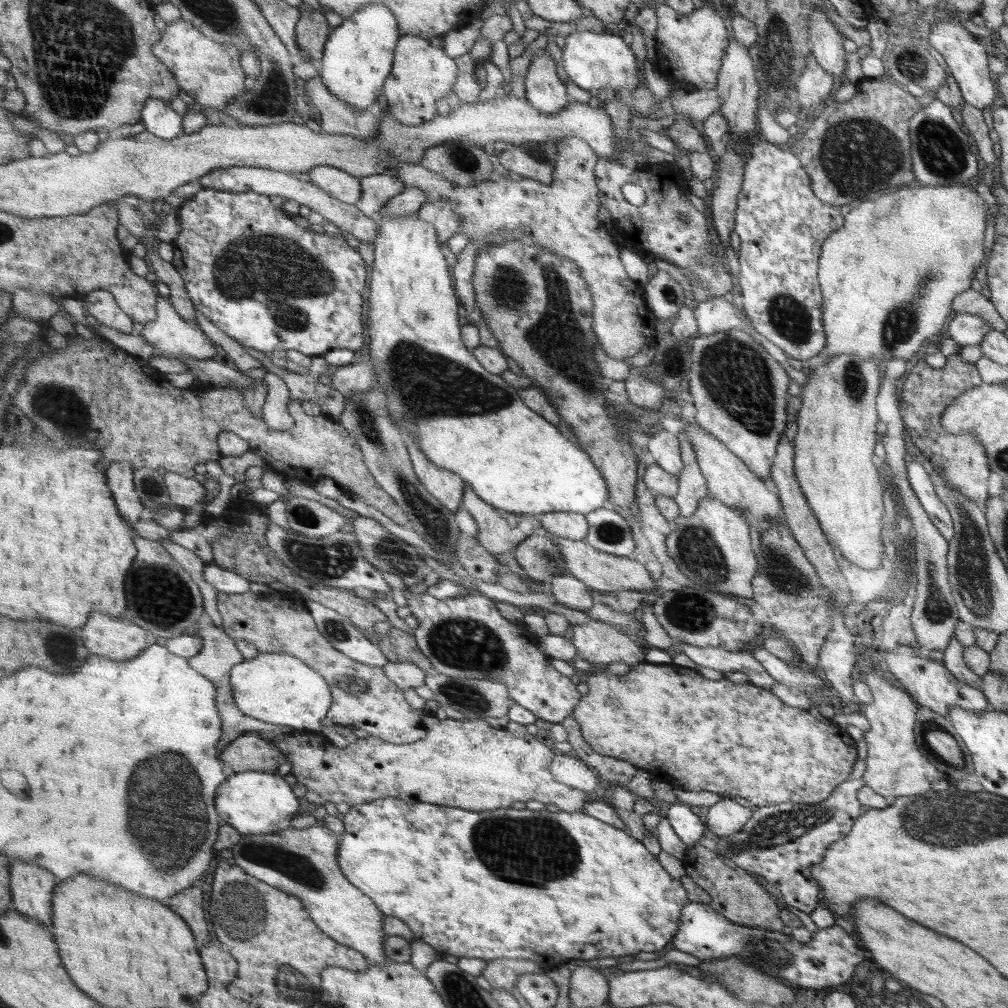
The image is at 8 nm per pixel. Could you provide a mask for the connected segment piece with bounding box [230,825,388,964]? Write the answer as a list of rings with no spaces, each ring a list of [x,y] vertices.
[[[290,827],[270,834],[246,834],[230,850],[234,864],[243,867],[248,874],[278,890],[296,895],[324,934],[360,951],[370,960],[369,964],[383,964],[388,961],[383,945],[386,937],[383,930],[385,915],[368,895],[343,874],[338,857],[340,840],[341,835],[328,827]]]

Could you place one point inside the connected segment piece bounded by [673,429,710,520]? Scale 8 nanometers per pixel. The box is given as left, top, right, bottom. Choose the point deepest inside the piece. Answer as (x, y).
(692, 485)

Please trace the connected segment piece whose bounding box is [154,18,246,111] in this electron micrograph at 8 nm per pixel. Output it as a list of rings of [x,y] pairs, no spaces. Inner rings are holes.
[[[186,18],[168,25],[163,39],[155,46],[158,58],[163,59],[180,81],[185,90],[195,102],[210,110],[223,110],[234,97],[246,94],[244,88],[244,73],[242,54],[238,46],[218,43],[214,38],[203,34],[203,31]]]

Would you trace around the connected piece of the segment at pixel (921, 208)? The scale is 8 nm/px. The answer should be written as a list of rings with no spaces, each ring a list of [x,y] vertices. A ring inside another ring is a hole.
[[[971,184],[952,186],[922,186],[922,188],[900,188],[896,194],[886,194],[872,202],[857,203],[845,216],[847,222],[835,232],[832,232],[821,246],[819,269],[817,279],[822,295],[822,326],[825,332],[826,344],[821,352],[821,362],[829,360],[836,355],[850,354],[859,356],[862,360],[875,358],[881,365],[886,365],[892,358],[902,358],[907,361],[916,354],[916,350],[922,346],[922,342],[944,326],[946,318],[952,310],[954,298],[970,288],[970,282],[976,274],[976,270],[982,267],[984,262],[984,226],[986,226],[986,204],[978,194],[974,192]]]

